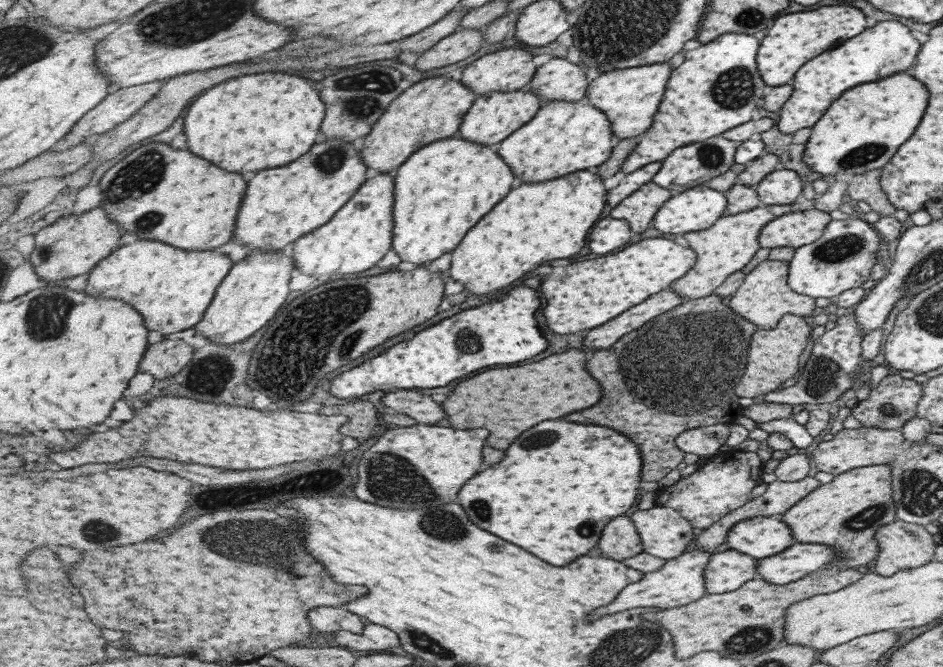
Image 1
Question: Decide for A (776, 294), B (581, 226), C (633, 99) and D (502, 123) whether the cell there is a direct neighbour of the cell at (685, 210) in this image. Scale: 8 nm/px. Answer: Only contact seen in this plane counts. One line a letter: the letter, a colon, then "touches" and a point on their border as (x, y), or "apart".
A: apart
B: apart
C: apart
D: apart

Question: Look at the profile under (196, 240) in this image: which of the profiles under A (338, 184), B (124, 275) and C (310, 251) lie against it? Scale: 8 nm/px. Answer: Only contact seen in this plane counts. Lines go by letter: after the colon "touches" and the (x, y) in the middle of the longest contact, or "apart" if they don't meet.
A: touches (240, 207)
B: touches (173, 245)
C: apart

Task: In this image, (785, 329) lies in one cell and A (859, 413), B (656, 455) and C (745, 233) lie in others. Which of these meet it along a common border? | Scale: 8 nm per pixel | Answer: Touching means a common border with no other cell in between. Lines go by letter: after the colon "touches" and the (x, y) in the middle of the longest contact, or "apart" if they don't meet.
A: apart
B: touches (745, 356)
C: apart

